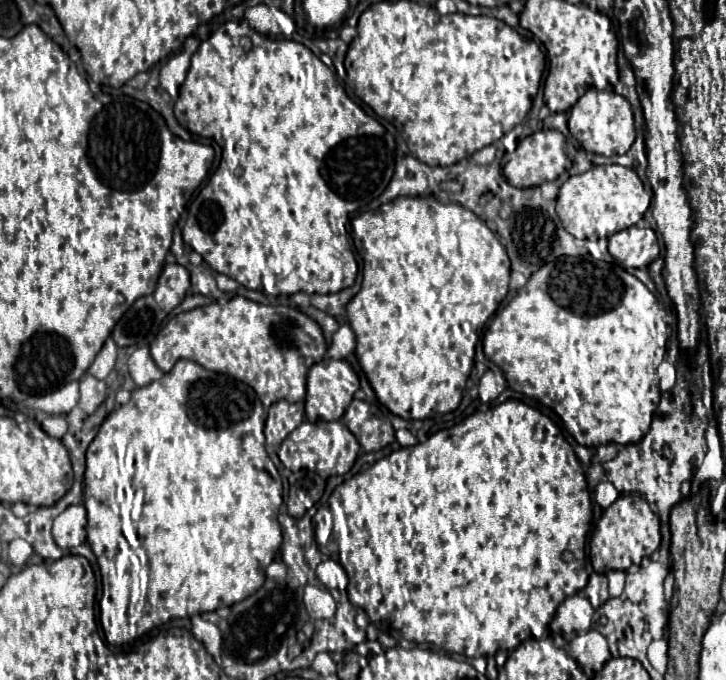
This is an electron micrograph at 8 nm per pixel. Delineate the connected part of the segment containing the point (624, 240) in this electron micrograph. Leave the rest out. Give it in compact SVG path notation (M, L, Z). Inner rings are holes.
M629 227L609 237L609 253L623 267L647 269L659 257L659 243L653 229Z

